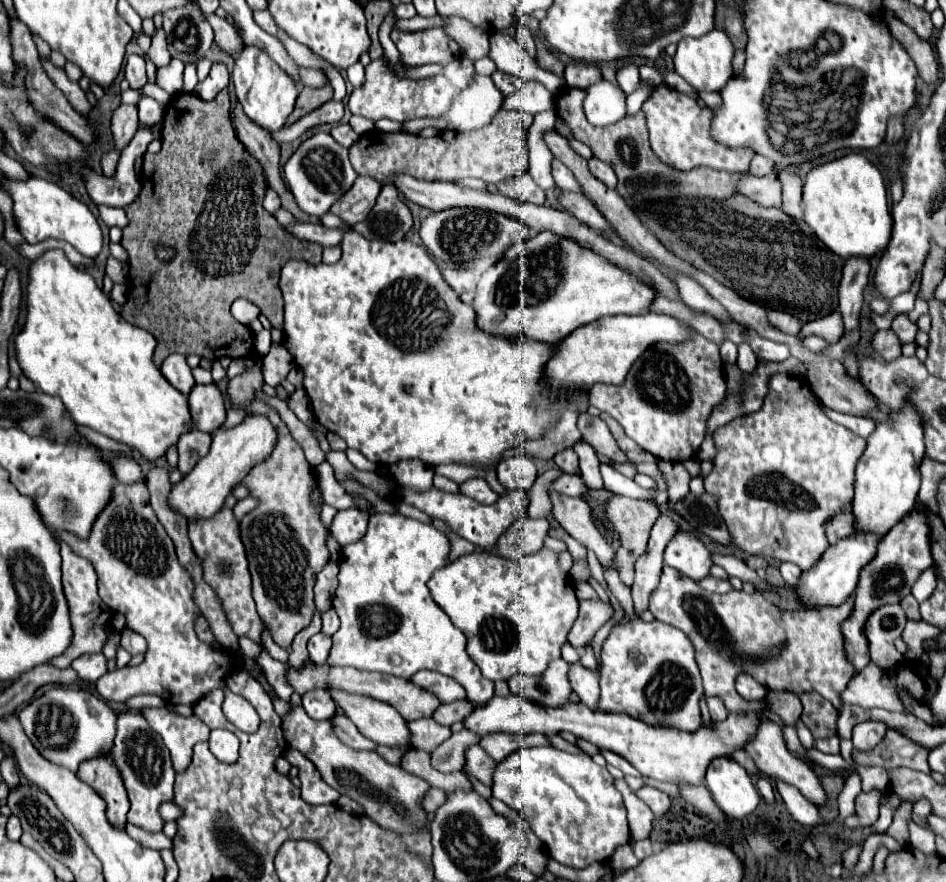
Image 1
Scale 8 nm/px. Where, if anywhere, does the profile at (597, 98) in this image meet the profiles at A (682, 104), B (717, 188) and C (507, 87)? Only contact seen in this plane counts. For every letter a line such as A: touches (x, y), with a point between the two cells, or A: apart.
A: apart
B: touches (592, 123)
C: apart

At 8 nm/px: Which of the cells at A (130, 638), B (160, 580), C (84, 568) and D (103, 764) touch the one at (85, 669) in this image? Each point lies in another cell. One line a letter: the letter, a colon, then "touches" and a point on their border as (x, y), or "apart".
A: apart
B: touches (102, 675)
C: touches (83, 654)
D: apart

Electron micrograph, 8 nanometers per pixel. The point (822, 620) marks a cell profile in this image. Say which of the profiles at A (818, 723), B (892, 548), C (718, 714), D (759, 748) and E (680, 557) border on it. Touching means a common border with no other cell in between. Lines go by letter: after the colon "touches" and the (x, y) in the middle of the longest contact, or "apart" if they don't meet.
A: touches (822, 696)
B: touches (843, 635)
C: touches (720, 700)
D: touches (773, 721)
E: touches (681, 573)

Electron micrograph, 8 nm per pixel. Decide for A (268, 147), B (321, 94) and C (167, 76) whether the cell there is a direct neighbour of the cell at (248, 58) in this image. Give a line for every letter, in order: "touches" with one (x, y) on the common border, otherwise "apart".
A: touches (251, 119)
B: touches (293, 108)
C: apart

